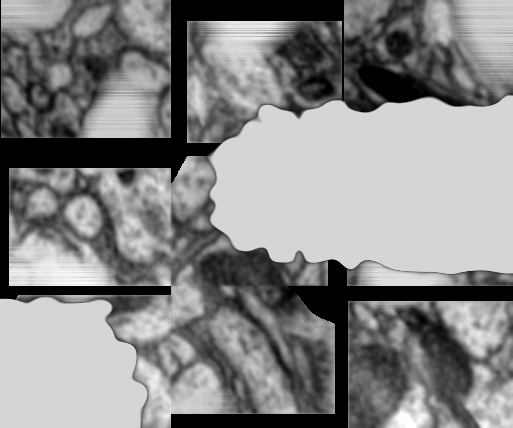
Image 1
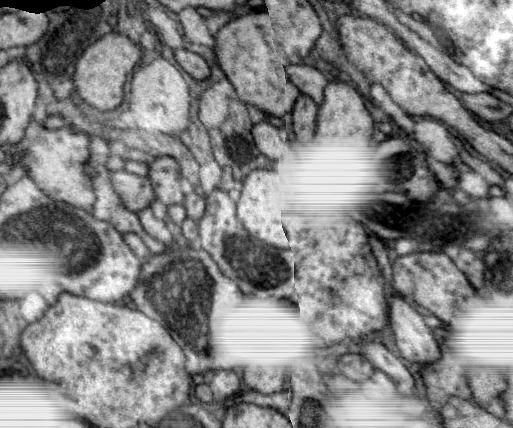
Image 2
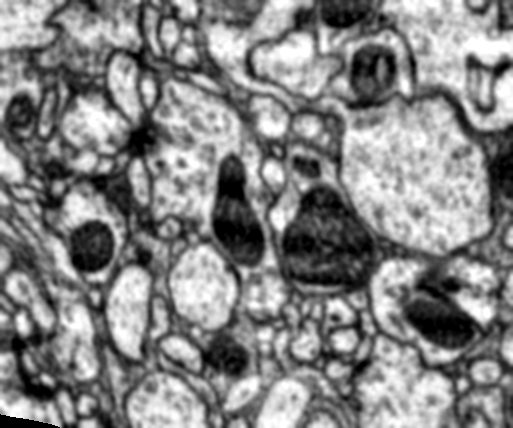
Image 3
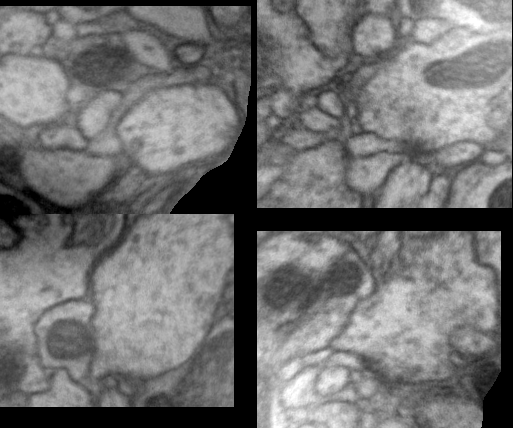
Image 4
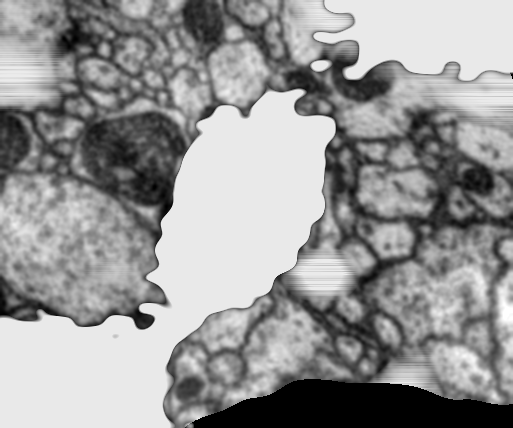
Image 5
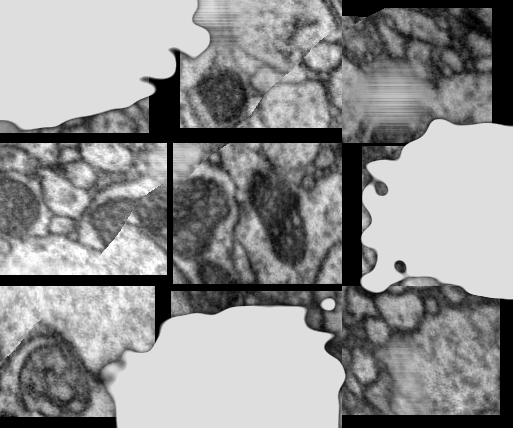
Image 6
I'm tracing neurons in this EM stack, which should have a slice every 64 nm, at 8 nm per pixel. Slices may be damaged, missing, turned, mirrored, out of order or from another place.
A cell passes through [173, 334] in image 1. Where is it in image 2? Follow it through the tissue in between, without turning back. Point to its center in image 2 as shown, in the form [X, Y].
[309, 81]

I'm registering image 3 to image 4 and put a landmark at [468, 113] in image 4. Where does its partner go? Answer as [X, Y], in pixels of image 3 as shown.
[182, 199]

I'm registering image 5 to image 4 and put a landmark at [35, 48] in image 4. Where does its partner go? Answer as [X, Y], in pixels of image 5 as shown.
[200, 77]

